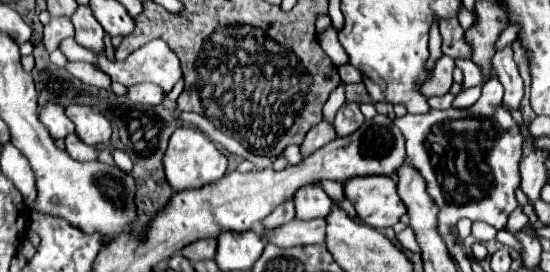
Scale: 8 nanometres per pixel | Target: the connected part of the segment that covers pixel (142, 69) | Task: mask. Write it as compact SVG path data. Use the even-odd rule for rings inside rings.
M67 38L63 40L63 44L59 46L59 50L65 54L65 58L69 62L77 62L77 60L83 60L83 62L91 62L95 66L99 66L113 82L121 82L125 86L133 86L133 84L139 84L139 82L153 82L153 84L159 84L165 92L171 92L171 88L177 84L177 80L181 80L181 66L179 66L179 58L175 56L175 52L171 52L171 48L167 44L163 44L163 40L151 40L149 44L141 46L139 50L135 50L131 56L127 56L125 62L109 62L105 58L105 54L99 58L95 56L93 52L85 50L83 46L79 46L73 38Z

